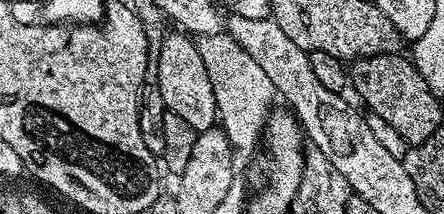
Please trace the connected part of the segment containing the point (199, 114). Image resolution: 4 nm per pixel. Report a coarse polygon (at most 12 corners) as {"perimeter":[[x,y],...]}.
{"perimeter":[[163,37],[157,83],[167,113],[195,134],[218,108],[197,44]]}

